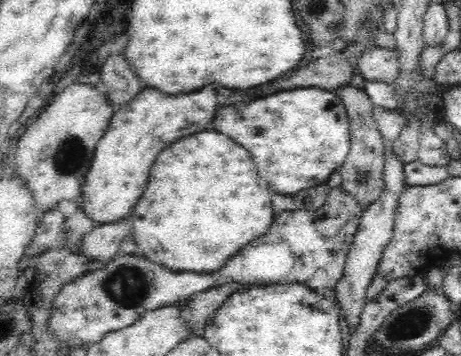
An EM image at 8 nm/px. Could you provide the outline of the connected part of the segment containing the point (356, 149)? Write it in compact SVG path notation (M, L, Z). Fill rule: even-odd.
M350 83L339 86L335 91L341 104L346 108L346 115L350 124L350 150L345 161L339 167L342 175L342 185L345 190L359 202L363 207L375 201L382 190L383 185L383 150L385 141L381 137L381 130L377 128L376 115L374 115L374 104L364 88L353 86Z

